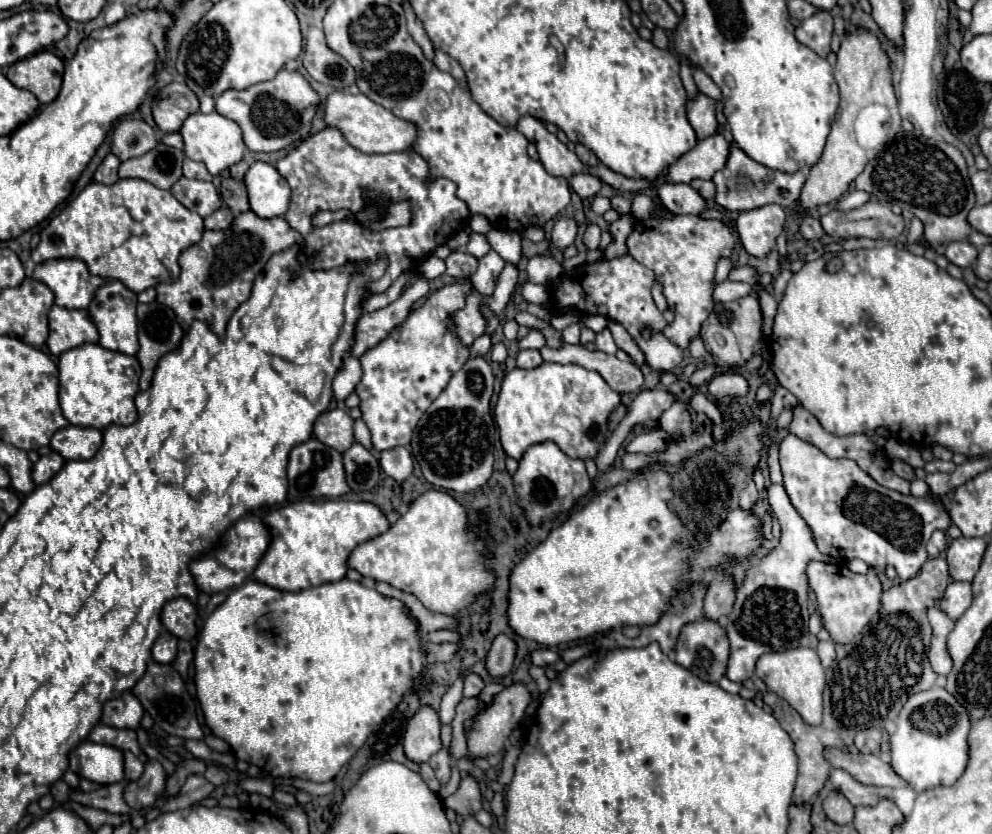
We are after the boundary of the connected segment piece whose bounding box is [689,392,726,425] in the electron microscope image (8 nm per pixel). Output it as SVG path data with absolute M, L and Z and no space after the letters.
M698 392L692 396L689 403L697 413L704 413L715 424L724 425L726 420L722 412L702 392Z

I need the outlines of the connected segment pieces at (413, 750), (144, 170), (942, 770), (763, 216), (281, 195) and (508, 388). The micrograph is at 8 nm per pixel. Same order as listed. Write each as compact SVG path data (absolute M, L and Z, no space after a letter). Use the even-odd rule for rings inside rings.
M422 707L406 727L404 753L412 763L426 763L440 751L440 719L432 707Z
M158 143L146 155L124 161L118 169L118 175L138 177L156 185L158 189L170 189L182 177L182 161L184 153L180 149Z
M932 687L928 691L920 691L916 695L910 695L908 701L904 703L902 711L898 713L896 719L896 731L890 735L888 745L890 745L890 767L898 777L902 777L914 791L928 791L940 785L952 785L962 773L968 763L968 731L970 731L970 719L964 707L948 695L942 687Z
M780 205L742 211L736 219L740 243L752 257L766 257L776 247L776 237L780 235L784 221L786 213Z
M254 161L244 175L244 183L248 189L250 209L258 217L272 219L288 211L290 187L272 165L264 161Z
M542 363L536 369L512 369L502 381L498 403L494 407L494 417L500 431L500 441L506 455L520 459L522 453L536 443L554 441L568 457L574 459L594 459L610 437L610 413L620 405L620 395L614 393L596 371L588 371L580 365L560 365L560 363ZM556 427L562 427L568 435L564 441L556 441Z

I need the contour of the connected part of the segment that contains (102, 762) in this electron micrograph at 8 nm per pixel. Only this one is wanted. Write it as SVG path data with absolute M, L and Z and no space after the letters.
M82 741L68 755L70 769L84 779L96 781L100 785L120 783L124 779L122 751L116 747Z

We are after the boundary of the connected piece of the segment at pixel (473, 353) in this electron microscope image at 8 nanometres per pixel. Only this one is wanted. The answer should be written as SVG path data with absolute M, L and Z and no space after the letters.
M488 334L480 336L474 341L470 348L470 358L485 356L492 346L491 338Z

